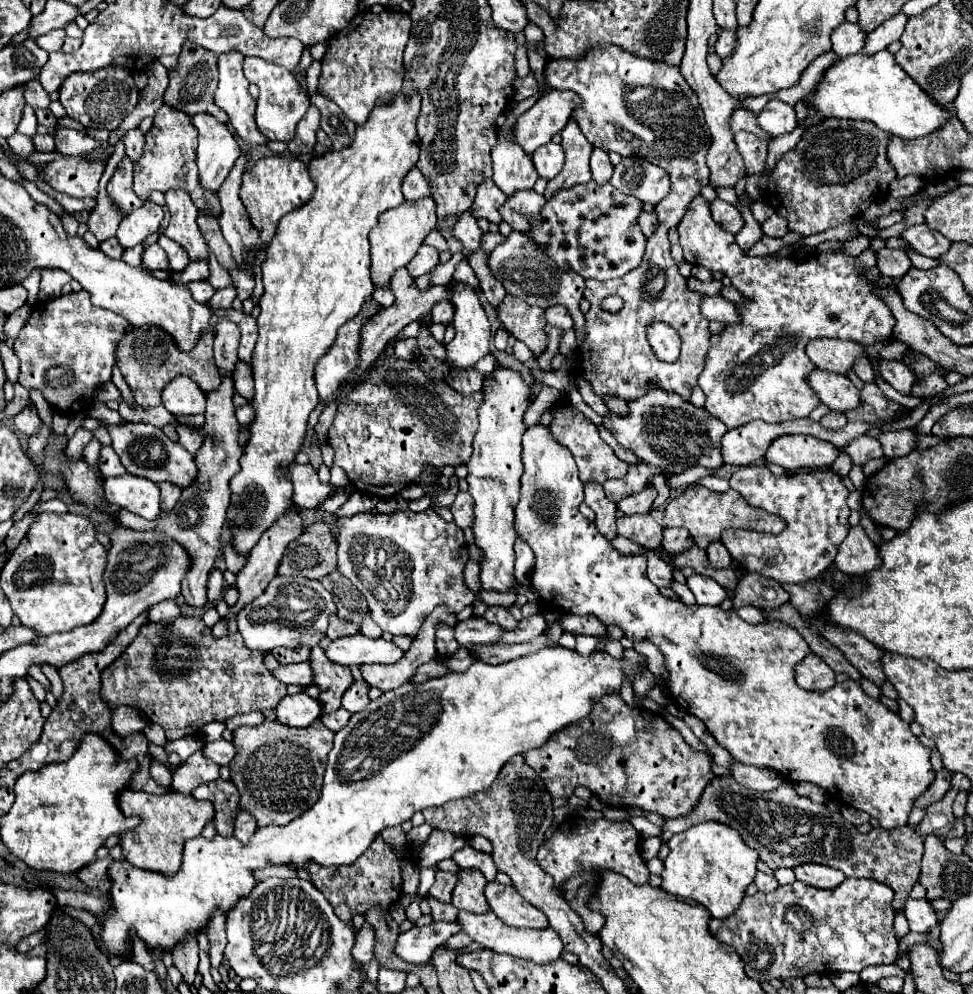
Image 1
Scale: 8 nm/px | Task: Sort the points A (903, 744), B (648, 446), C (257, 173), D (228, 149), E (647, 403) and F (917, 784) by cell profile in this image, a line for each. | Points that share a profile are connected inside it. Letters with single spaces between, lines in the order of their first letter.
A F
B E
C
D

